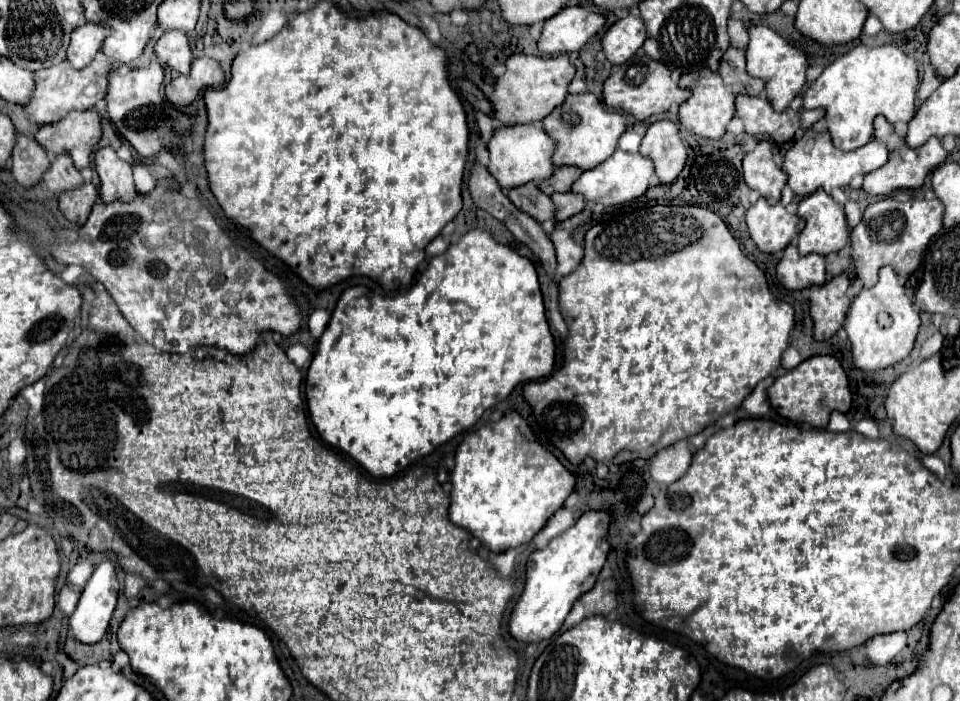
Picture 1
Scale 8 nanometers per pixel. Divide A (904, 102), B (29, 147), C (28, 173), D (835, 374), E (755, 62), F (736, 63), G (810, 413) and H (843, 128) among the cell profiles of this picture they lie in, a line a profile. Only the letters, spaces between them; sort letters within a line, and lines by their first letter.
A H
B C
D G
E
F

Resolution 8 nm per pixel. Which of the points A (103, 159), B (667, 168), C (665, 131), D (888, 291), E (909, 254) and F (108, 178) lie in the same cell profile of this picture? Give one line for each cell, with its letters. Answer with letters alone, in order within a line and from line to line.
A F
B C
D
E

